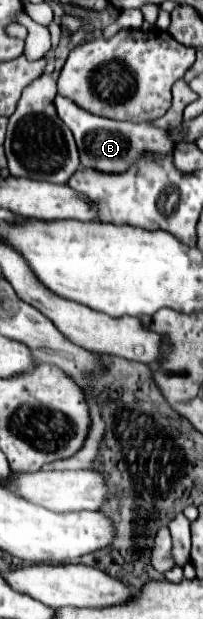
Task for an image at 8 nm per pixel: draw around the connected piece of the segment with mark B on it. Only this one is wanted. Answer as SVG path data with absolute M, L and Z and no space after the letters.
M55 95L55 109L57 115L67 127L73 131L79 153L81 153L81 165L83 167L95 167L95 169L105 169L107 173L121 173L123 169L129 169L131 163L135 163L143 151L153 151L169 155L173 151L173 141L165 135L165 129L153 127L149 121L145 123L127 123L127 121L113 121L105 119L93 113L87 113L81 109L77 103L73 103L67 97Z

